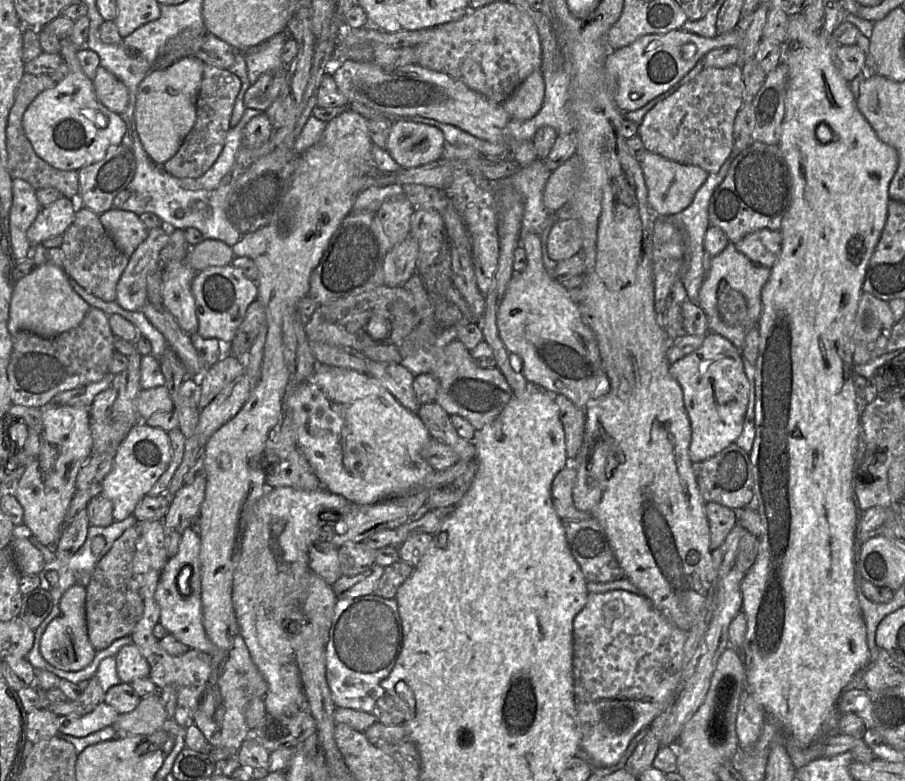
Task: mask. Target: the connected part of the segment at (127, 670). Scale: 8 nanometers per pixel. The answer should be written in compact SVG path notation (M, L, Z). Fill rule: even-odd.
M134 643L123 646L115 655L115 660L117 674L123 683L148 678L149 663Z

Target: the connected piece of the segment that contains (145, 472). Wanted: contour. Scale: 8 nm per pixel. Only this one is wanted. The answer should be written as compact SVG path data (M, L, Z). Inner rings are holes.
M143 422L137 423L118 447L112 469L101 482L101 493L112 502L115 521L122 521L133 514L137 504L165 472L169 462L168 432Z

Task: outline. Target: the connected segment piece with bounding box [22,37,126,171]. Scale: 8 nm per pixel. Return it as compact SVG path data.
M69 37L59 42L60 54L70 73L35 97L23 114L22 127L38 157L54 168L78 171L102 160L111 146L120 145L126 124L120 114L110 111L98 101L93 82L82 72L77 48Z

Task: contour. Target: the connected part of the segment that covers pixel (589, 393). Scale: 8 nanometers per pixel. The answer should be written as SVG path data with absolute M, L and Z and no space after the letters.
M526 233L521 239L527 264L523 271L514 272L496 312L499 336L509 352L519 357L521 371L527 381L544 387L551 393L567 396L586 412L586 404L594 397L598 382L605 378L598 342L581 316L580 304L571 299L562 283L555 281L543 264L541 236Z

